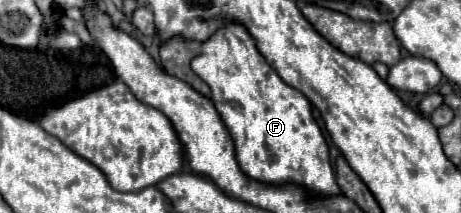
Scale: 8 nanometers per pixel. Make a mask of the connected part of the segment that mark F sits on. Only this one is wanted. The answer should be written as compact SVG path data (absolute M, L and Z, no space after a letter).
M238 19L224 21L222 27L218 27L210 37L206 37L200 43L200 51L198 55L194 55L190 65L194 73L202 81L208 83L212 91L210 99L212 103L216 103L214 107L218 109L222 121L226 123L234 139L236 161L248 177L264 181L264 183L298 183L310 189L312 195L338 195L340 193L334 173L332 173L328 145L324 141L320 127L316 125L312 117L308 99L298 89L286 85L278 77L278 73L264 61L262 53L258 51L254 43L254 37L250 35L248 27L242 21Z

